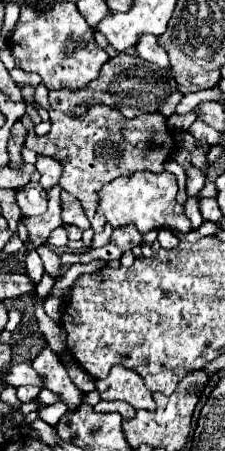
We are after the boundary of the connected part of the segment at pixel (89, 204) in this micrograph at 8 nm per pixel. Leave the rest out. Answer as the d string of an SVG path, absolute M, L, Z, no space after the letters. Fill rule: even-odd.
M89 106L87 114L71 118L49 110L51 116L51 132L47 136L35 136L33 122L25 113L21 121L28 130L25 146L35 150L37 154L51 156L63 164L63 176L59 178L59 186L65 192L71 192L83 206L94 233L103 231L106 219L103 216L95 218L95 210L99 204L97 192L113 178L131 176L139 170L161 172L163 164L175 152L175 140L167 128L167 118L161 114L143 114L133 120L125 118L119 110L109 106Z

